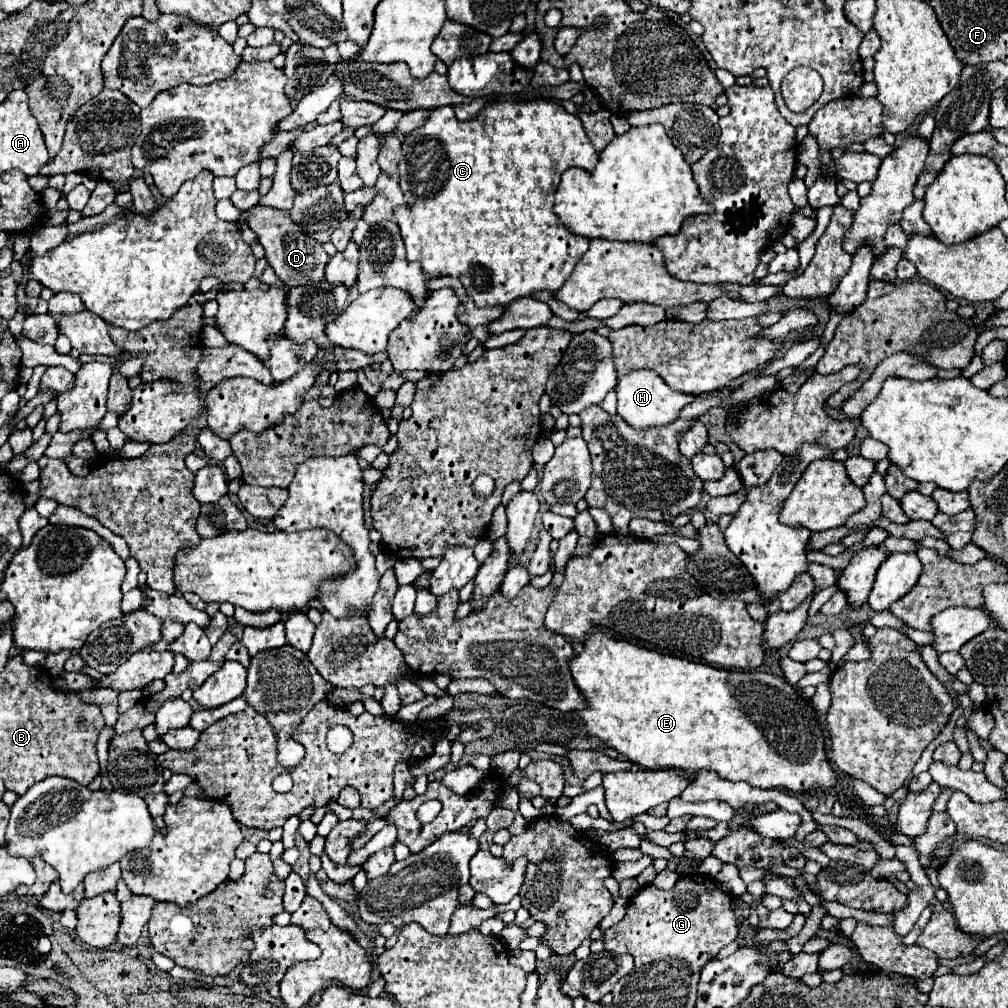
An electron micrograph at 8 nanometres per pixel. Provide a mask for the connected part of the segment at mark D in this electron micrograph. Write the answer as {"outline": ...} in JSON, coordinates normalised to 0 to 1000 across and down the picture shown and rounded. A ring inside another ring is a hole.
{"outline":[[[252,203],[244,211],[246,211],[246,217],[244,217],[246,225],[256,233],[258,243],[264,247],[266,263],[274,269],[280,281],[284,281],[286,285],[296,285],[296,283],[304,283],[306,279],[321,277],[321,265],[325,261],[323,249],[306,231],[300,231],[300,227],[290,219],[288,209]]]}

